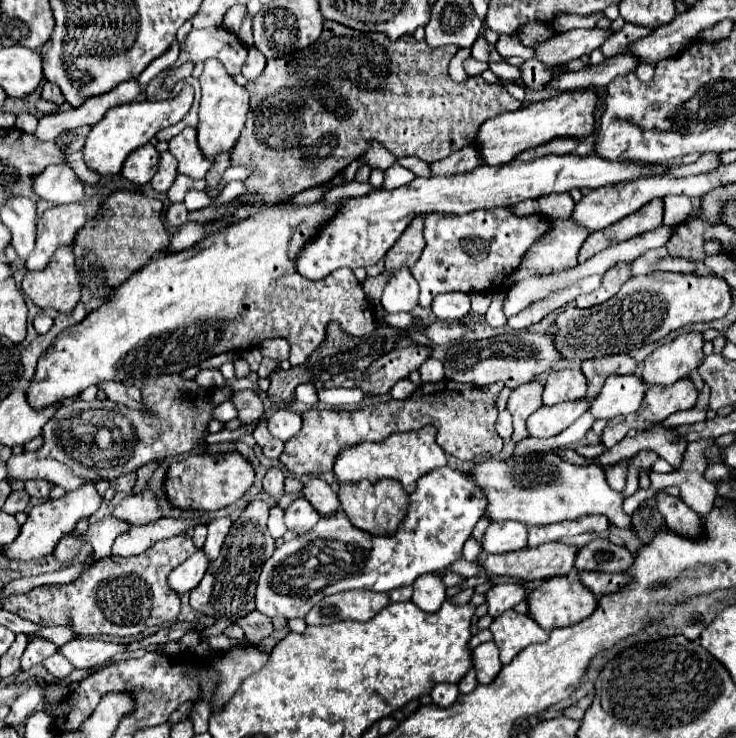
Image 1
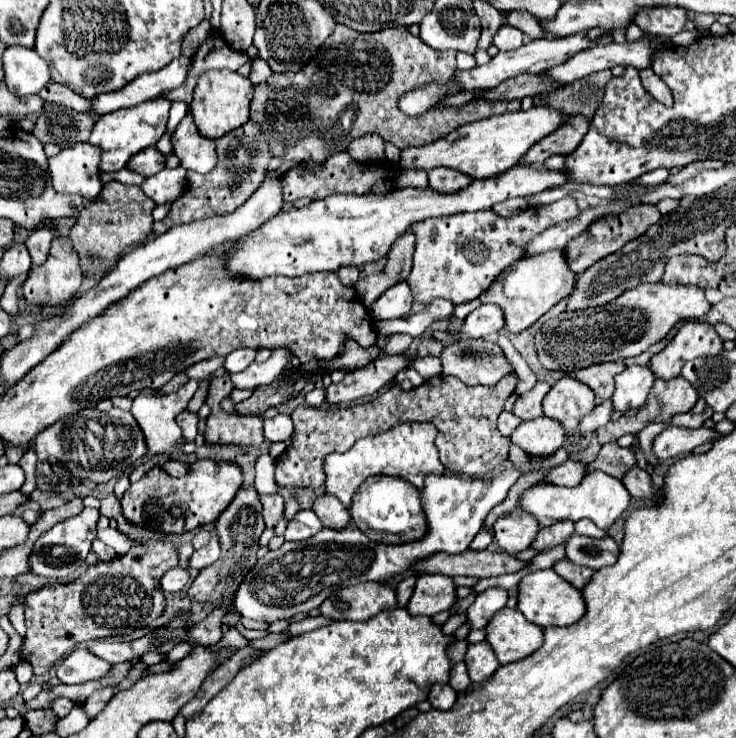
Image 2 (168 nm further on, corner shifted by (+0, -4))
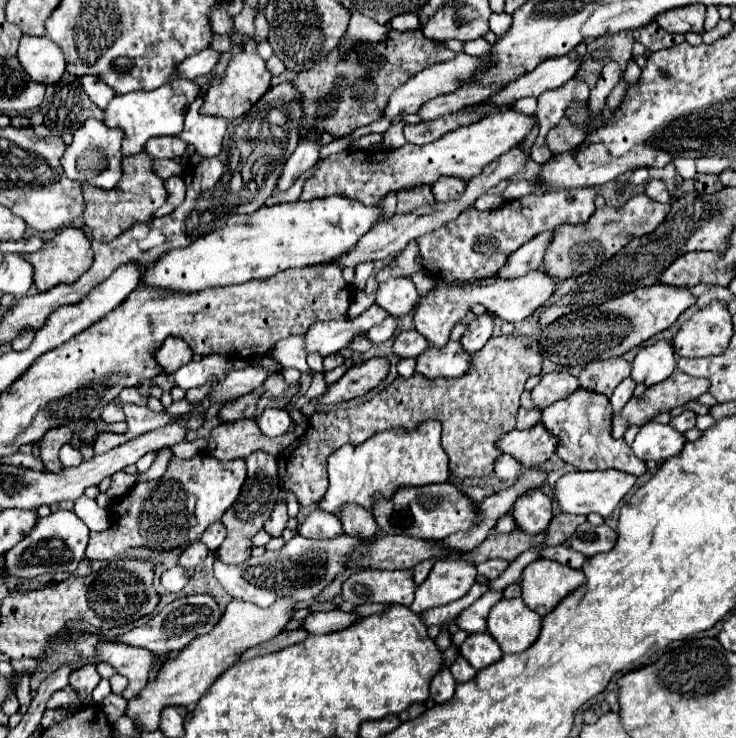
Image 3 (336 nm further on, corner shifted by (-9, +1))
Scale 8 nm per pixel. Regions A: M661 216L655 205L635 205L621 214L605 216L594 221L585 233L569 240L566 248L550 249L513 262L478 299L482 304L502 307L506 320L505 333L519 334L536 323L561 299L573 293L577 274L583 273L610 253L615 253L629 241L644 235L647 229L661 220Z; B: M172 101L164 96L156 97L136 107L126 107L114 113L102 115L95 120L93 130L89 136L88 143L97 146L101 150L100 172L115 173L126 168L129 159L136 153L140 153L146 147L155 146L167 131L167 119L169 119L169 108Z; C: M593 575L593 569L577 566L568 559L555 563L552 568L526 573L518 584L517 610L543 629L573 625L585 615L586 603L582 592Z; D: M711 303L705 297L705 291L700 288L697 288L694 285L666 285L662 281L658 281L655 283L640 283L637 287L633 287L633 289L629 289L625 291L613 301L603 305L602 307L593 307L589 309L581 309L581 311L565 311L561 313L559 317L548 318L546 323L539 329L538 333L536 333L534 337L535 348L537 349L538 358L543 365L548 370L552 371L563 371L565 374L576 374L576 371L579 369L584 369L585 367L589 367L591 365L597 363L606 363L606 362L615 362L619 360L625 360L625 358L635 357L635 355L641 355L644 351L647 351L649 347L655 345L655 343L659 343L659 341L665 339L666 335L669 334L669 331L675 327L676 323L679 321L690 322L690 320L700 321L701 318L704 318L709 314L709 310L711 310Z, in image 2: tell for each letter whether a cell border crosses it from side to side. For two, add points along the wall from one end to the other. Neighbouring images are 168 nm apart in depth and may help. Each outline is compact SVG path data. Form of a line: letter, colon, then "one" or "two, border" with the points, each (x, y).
A: two, border (566, 248), (567, 264), (576, 274)
B: one
C: two, border (551, 568), (566, 580), (581, 592)
D: one

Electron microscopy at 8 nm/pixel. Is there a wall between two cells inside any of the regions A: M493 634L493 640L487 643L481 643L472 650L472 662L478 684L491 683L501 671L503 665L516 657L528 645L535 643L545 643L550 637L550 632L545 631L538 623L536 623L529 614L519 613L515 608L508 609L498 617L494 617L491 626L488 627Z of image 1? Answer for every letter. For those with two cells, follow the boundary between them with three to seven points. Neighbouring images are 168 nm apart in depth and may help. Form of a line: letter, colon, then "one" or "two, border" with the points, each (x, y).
A: two, border (493, 639), (498, 652), (502, 665)

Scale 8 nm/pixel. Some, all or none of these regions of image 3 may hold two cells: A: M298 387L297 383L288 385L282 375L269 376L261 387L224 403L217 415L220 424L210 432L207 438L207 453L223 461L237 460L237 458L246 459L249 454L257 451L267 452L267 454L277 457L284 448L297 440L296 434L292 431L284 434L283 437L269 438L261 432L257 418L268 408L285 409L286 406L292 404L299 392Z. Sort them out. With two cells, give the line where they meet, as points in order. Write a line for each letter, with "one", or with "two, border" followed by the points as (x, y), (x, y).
A: two, border (256, 419), (241, 418), (220, 423)

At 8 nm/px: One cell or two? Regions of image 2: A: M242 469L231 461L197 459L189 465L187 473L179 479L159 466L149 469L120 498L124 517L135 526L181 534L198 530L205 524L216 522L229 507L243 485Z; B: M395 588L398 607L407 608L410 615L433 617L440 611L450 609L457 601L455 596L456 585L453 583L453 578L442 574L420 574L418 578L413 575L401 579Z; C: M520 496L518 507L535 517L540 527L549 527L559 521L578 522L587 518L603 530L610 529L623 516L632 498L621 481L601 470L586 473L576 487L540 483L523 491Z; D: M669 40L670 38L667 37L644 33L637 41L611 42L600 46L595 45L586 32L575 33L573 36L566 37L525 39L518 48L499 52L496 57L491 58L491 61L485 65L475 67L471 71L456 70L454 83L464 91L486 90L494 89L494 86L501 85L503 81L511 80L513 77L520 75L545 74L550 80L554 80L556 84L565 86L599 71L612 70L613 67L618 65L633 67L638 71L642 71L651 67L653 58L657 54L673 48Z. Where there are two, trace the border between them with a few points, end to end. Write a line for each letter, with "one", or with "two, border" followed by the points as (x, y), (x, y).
A: one
B: two, border (416, 578), (414, 589), (406, 603), (406, 607)
C: one
D: two, border (594, 45), (581, 49), (545, 73)

